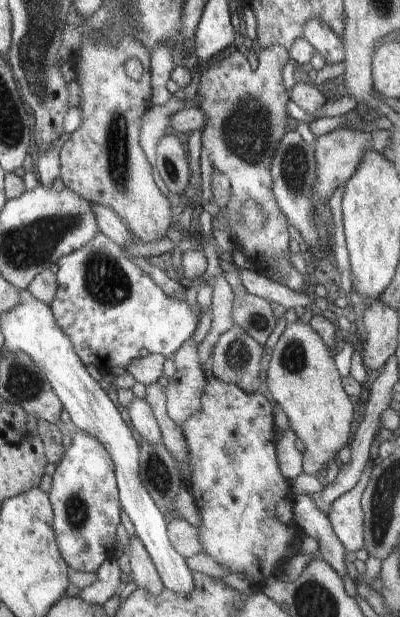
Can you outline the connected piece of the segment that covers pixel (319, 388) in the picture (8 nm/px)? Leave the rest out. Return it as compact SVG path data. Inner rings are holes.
M297 320L286 330L273 348L267 373L267 386L274 402L288 418L290 429L306 447L303 473L319 476L330 460L352 440L355 413L342 386L341 376L321 337Z

